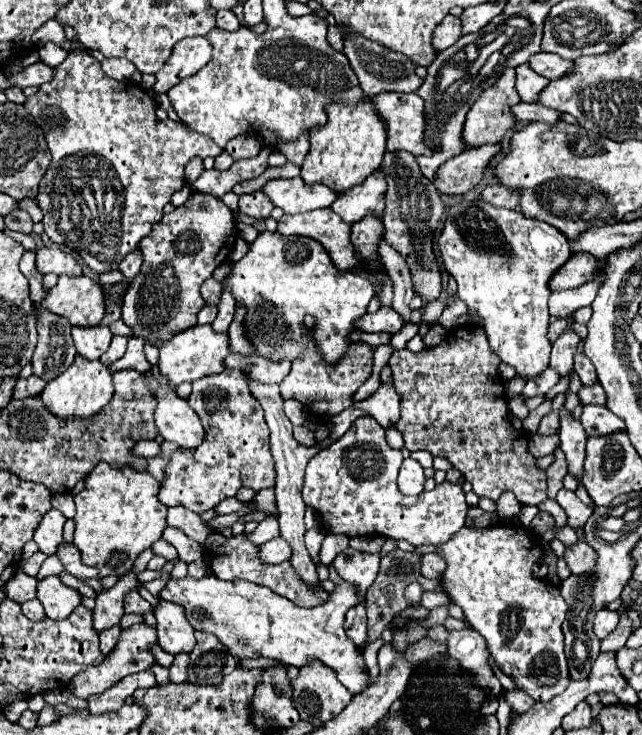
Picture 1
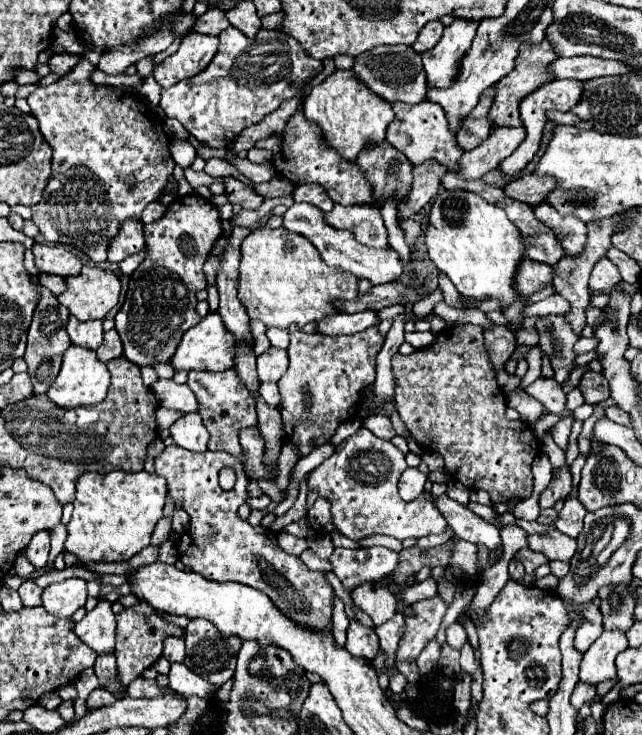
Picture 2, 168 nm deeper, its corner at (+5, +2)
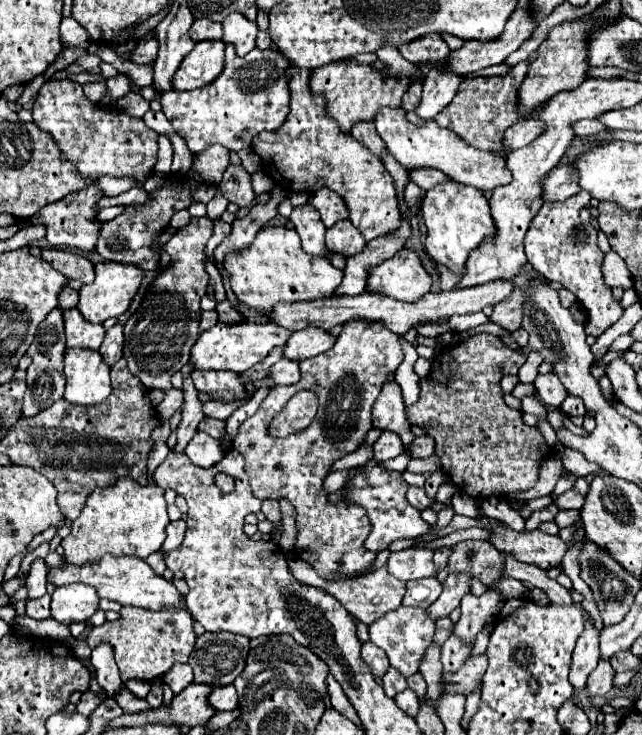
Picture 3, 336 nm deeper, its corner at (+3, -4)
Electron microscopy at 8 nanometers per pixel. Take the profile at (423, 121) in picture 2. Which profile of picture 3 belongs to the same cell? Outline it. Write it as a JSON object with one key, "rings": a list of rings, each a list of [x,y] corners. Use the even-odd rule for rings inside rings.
{"rings":[[[381,109],[375,117],[375,127],[379,137],[385,141],[389,153],[407,169],[421,169],[421,167],[433,167],[449,175],[453,181],[471,185],[481,191],[493,191],[499,185],[505,185],[511,181],[511,173],[505,167],[505,159],[499,159],[495,153],[479,151],[475,147],[469,147],[459,135],[455,135],[451,129],[439,127],[433,119],[425,125],[415,125],[405,117],[403,109]]]}

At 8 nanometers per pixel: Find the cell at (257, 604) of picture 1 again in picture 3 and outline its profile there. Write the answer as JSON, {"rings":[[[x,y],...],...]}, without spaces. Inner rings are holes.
{"rings":[[[105,555],[99,563],[85,563],[81,567],[69,565],[65,569],[51,569],[47,579],[53,585],[69,585],[69,583],[85,583],[97,589],[97,593],[109,601],[117,601],[121,605],[143,607],[151,611],[159,611],[163,607],[185,607],[185,595],[177,591],[173,581],[157,575],[145,561],[135,557],[113,557]]]}

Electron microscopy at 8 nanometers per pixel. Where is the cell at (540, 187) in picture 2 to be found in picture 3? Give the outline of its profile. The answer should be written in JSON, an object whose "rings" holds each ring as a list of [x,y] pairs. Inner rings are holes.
{"rings":[[[559,165],[543,177],[543,201],[565,201],[581,191],[577,183],[577,169],[573,165]]]}

